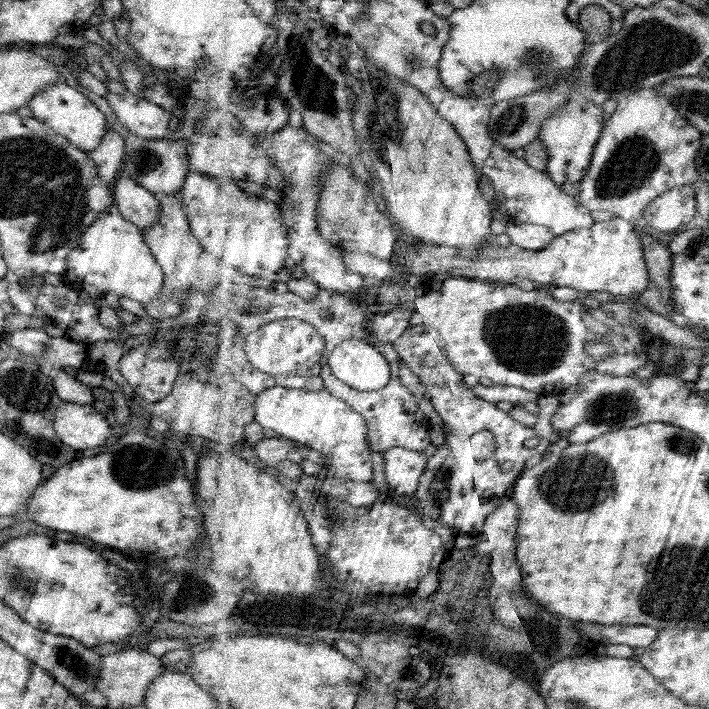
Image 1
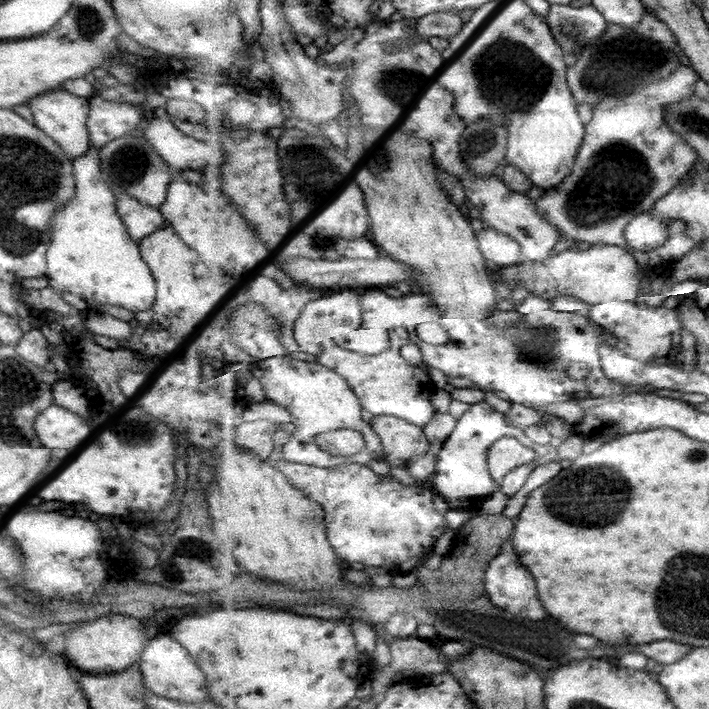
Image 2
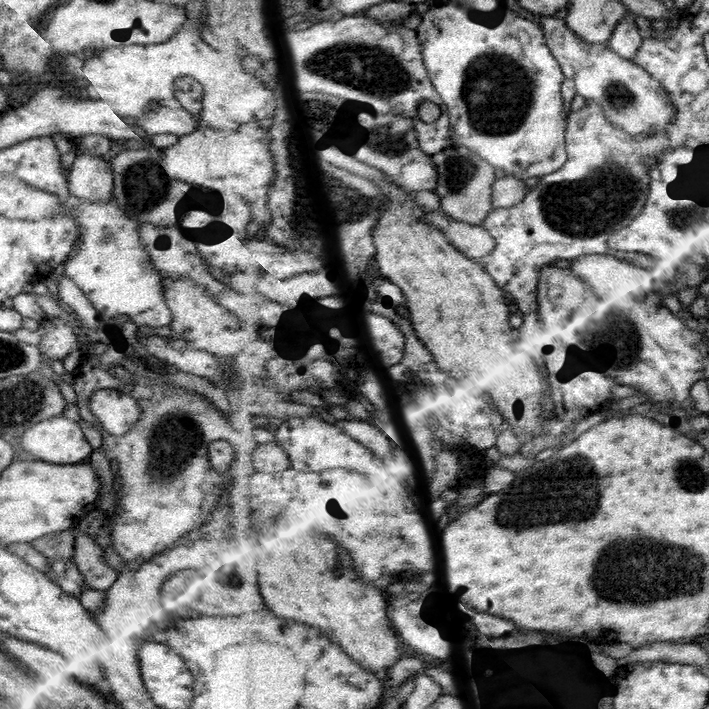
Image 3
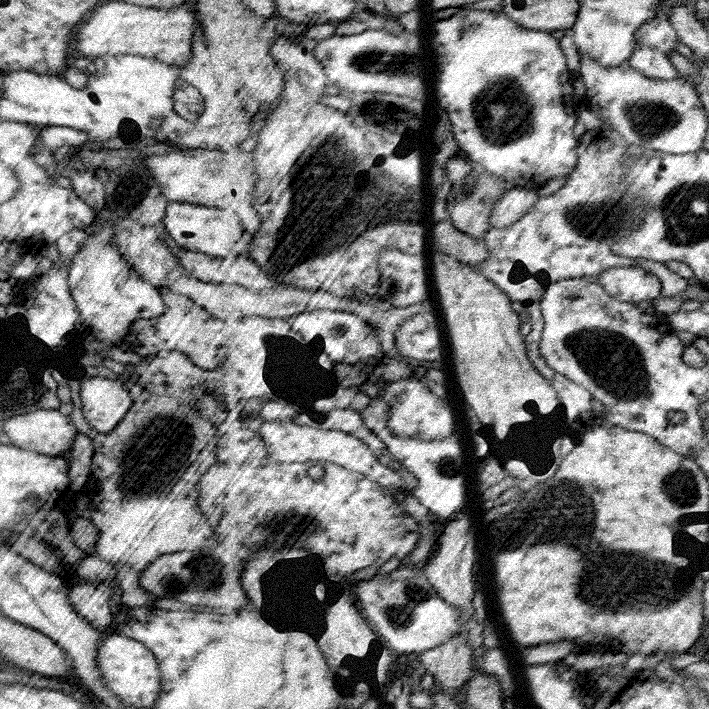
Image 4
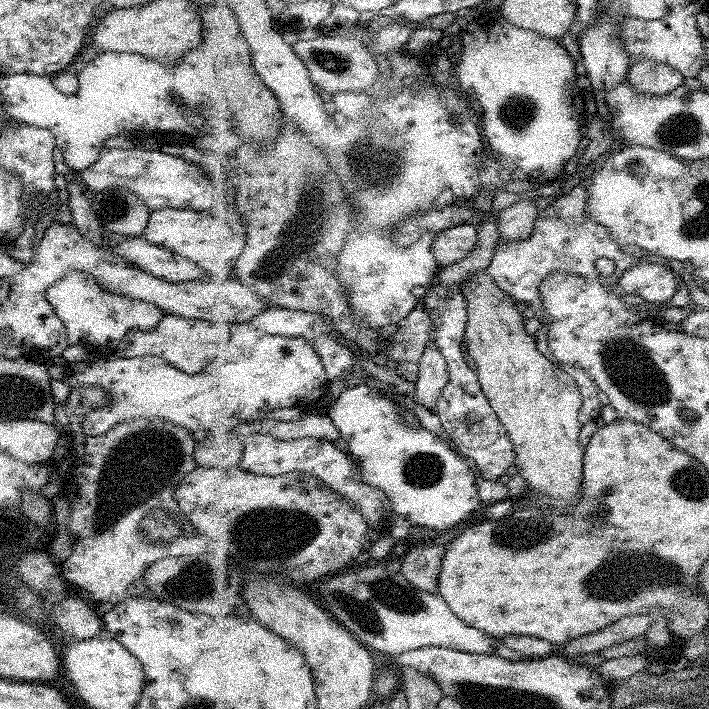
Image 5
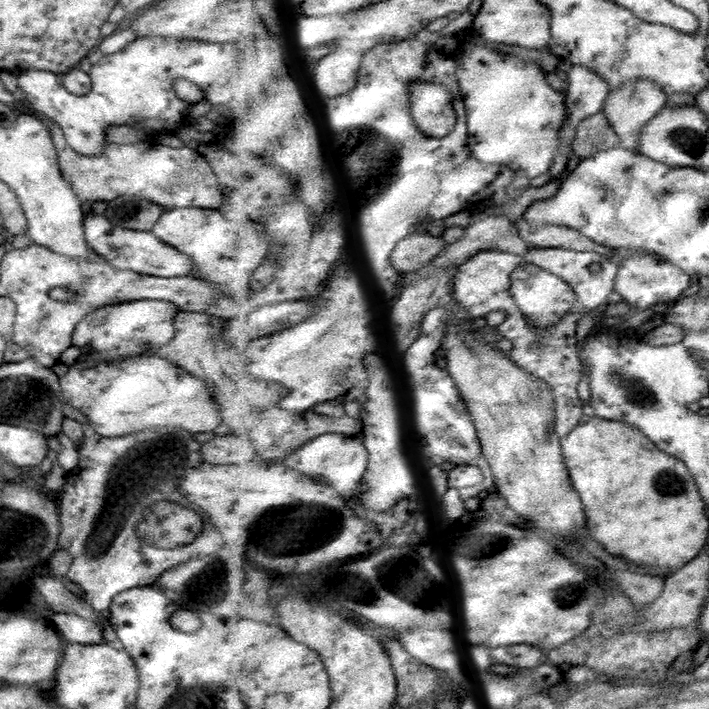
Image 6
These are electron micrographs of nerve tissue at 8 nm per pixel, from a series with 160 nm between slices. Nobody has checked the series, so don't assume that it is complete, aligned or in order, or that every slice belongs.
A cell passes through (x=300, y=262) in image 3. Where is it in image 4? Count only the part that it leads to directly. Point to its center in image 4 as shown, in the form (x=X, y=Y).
(x=243, y=271)

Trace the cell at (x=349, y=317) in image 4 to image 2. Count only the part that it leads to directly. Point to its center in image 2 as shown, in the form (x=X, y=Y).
(x=327, y=329)

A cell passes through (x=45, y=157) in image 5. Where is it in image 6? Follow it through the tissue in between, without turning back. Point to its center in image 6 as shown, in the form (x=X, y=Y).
(x=23, y=156)

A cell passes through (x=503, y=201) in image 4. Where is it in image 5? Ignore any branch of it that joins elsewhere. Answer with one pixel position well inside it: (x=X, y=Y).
(x=517, y=222)

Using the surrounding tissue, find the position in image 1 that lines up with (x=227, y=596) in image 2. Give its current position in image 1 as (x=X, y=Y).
(x=224, y=626)

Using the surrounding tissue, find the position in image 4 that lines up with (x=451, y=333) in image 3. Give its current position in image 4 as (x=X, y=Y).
(x=463, y=341)

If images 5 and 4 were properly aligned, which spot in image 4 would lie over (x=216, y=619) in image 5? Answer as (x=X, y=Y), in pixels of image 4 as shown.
(x=225, y=618)

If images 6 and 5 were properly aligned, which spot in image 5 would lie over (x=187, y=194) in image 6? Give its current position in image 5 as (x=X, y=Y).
(x=170, y=199)

